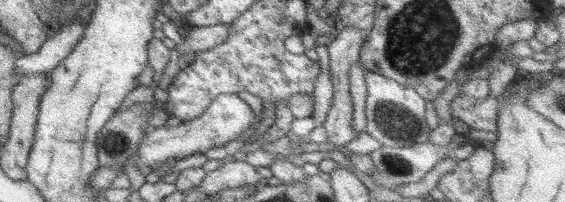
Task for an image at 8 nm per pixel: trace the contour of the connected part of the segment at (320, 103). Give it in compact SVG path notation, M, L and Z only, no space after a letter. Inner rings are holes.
M315 41L313 49L319 58L317 64L319 66L319 75L316 77L313 87L313 111L311 117L318 125L322 125L326 117L326 113L332 103L333 85L330 78L330 66L328 61L328 49L326 46L319 46Z

